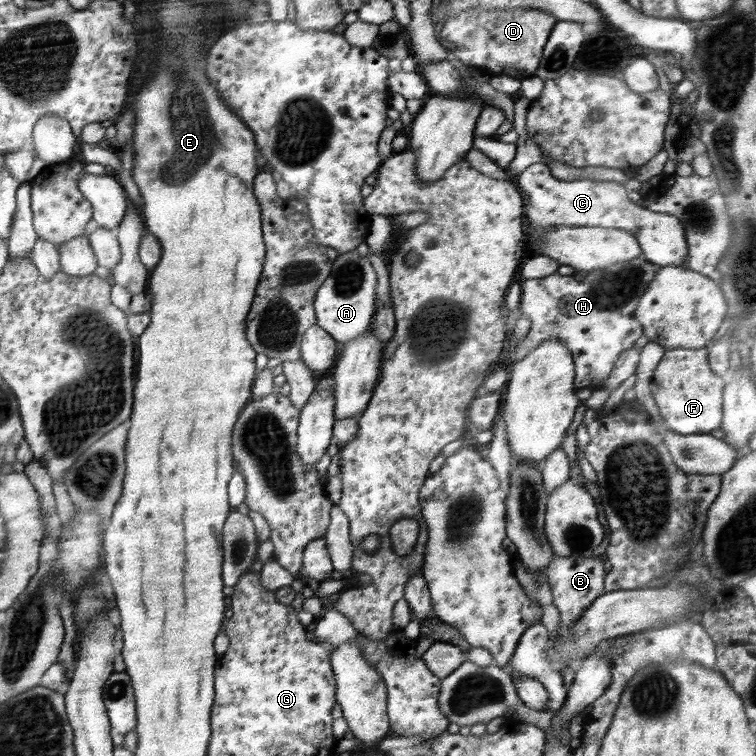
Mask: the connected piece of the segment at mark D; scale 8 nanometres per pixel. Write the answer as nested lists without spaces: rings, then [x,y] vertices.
[[[530,7],[466,9],[446,19],[438,41],[464,64],[490,66],[494,72],[523,81],[538,69],[544,45],[557,21],[552,13]]]

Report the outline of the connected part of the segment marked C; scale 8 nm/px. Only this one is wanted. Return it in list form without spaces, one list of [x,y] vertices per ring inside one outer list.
[[[535,163],[528,166],[513,179],[526,200],[529,224],[548,231],[556,225],[597,226],[609,229],[624,229],[638,239],[644,258],[648,262],[664,266],[683,266],[690,247],[687,245],[683,220],[670,214],[660,214],[634,206],[624,190],[624,184],[615,181],[596,181],[592,178],[576,178],[564,181],[552,174],[552,166]]]

